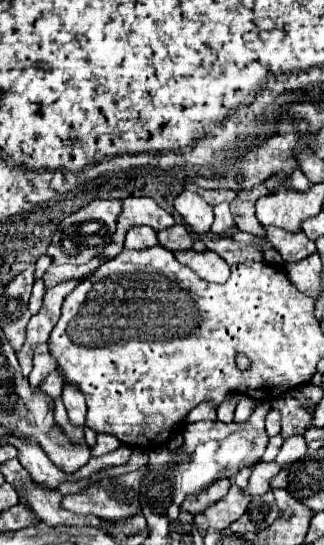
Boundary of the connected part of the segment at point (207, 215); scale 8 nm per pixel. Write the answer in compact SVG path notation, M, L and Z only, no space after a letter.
M183 191L175 199L175 209L197 235L207 233L213 225L213 207L207 205L195 191Z

